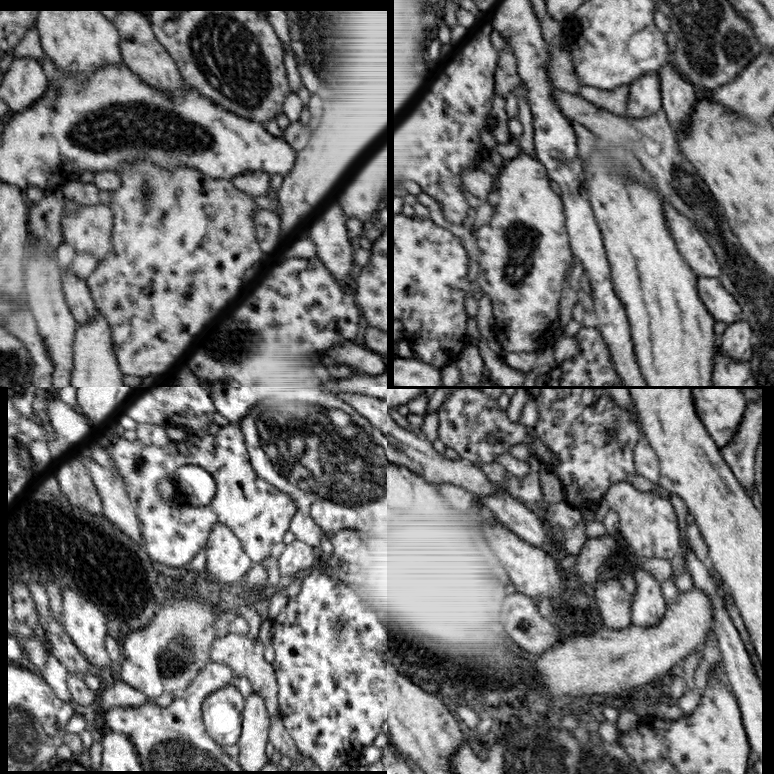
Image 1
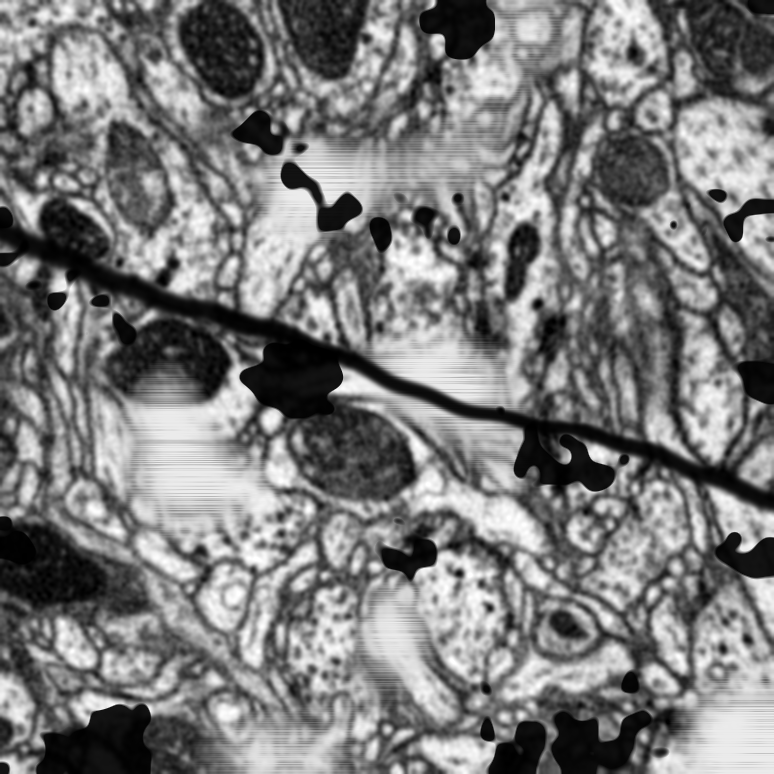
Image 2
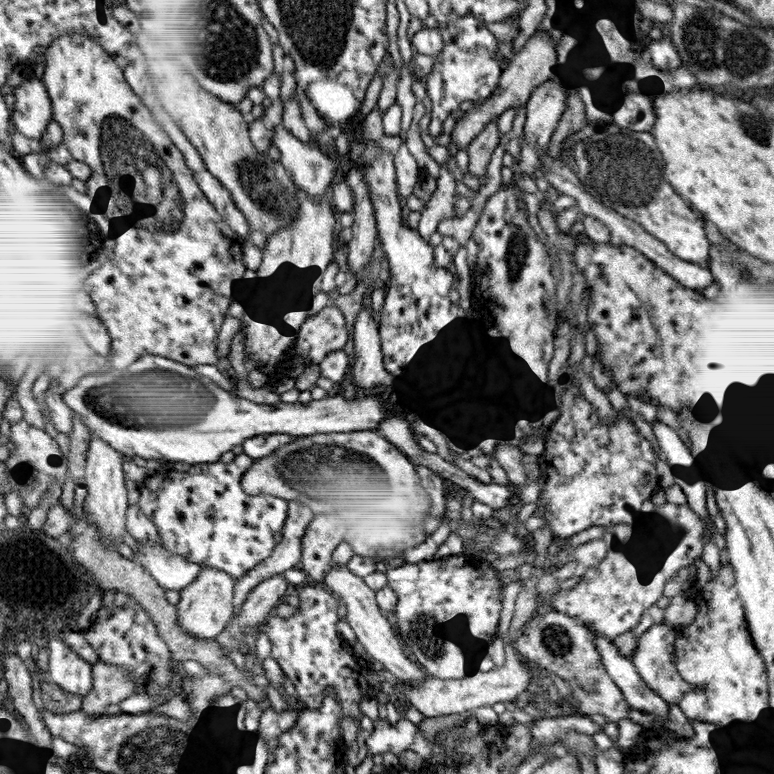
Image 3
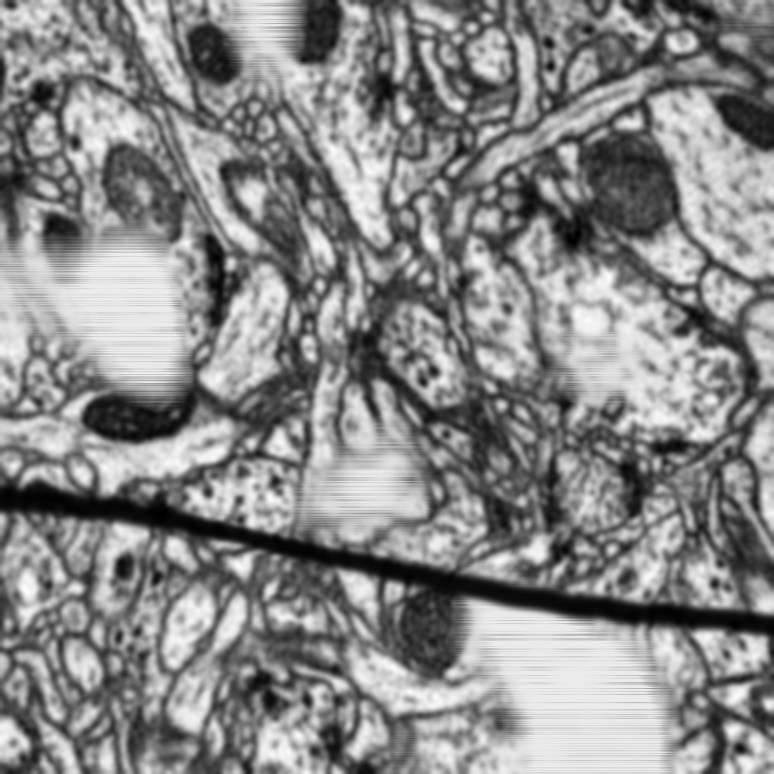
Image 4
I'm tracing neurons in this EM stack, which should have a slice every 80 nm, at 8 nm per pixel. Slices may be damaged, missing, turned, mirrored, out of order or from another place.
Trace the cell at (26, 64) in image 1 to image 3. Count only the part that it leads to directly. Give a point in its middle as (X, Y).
(34, 108)

